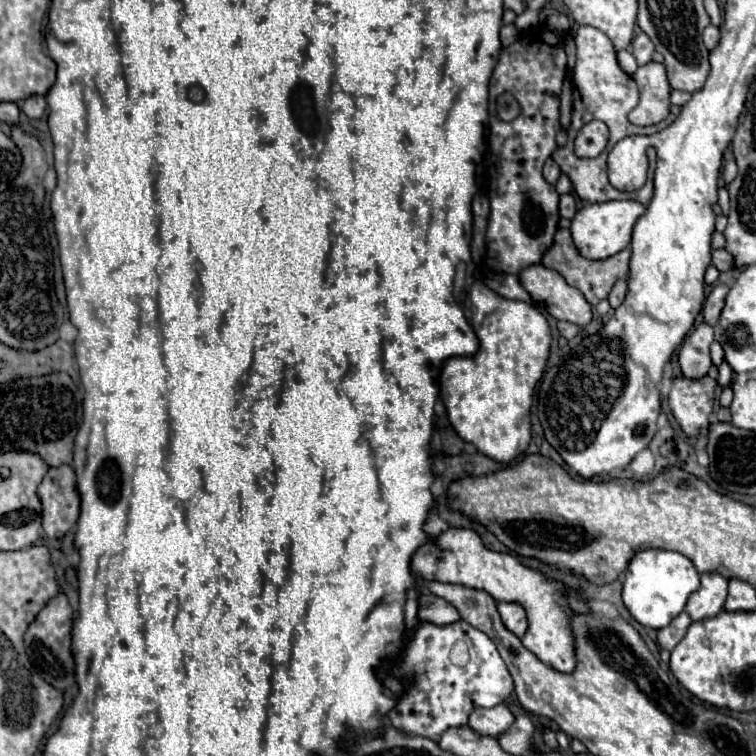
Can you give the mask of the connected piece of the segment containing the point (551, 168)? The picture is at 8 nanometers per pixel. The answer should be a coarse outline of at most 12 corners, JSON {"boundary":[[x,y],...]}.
{"boundary":[[549,158],[543,168],[543,176],[547,182],[555,184],[561,170]]}

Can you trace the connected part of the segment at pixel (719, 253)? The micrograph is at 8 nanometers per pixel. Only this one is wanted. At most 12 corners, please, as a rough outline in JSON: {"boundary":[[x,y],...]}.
{"boundary":[[713,250],[711,264],[719,272],[733,268],[733,258],[727,250]]}

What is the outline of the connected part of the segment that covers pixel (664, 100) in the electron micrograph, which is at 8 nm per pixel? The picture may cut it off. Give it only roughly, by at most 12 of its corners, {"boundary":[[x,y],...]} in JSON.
{"boundary":[[647,62],[633,80],[639,104],[629,122],[651,126],[669,114],[663,64]]}

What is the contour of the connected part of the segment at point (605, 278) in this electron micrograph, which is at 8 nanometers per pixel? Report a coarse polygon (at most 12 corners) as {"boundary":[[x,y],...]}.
{"boundary":[[557,230],[541,264],[557,270],[591,306],[627,278],[631,250],[587,260]]}

